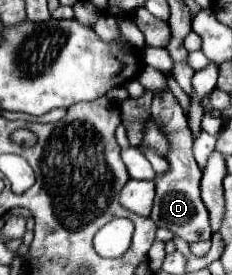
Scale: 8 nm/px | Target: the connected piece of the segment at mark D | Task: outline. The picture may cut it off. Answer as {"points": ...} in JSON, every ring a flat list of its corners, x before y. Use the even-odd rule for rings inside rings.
{"points":[[164,90,162,94,156,94,152,100,152,118,164,128,164,132,170,138,170,152,168,152,168,162,170,162,170,172,156,176,156,198,154,198,154,208,150,218,154,220,156,226,168,228,176,238,182,238,184,242,200,242,200,240,210,240,212,230,210,230,210,220,208,220,208,210,204,208,204,202,200,198,200,178,202,172,192,156,192,132,188,128,188,118,184,116,178,100,170,90]]}

